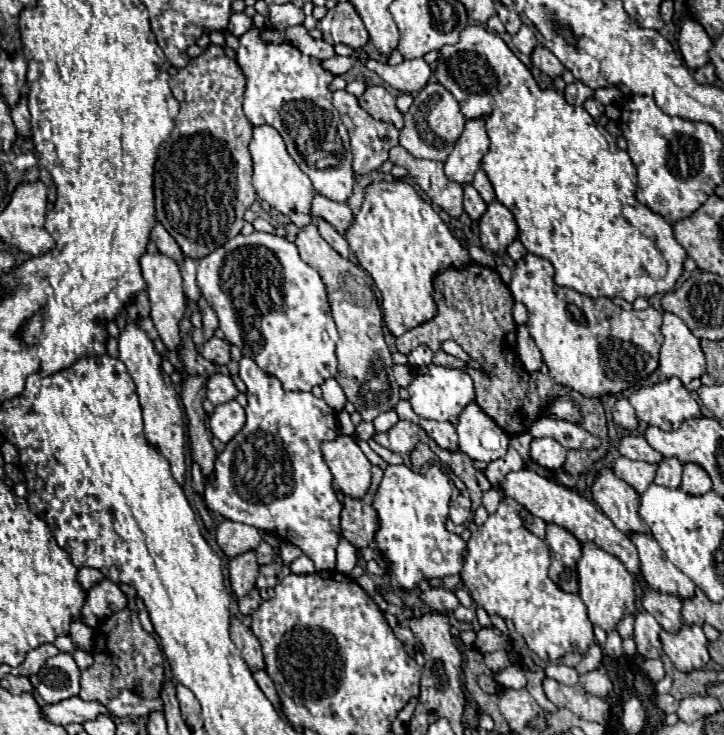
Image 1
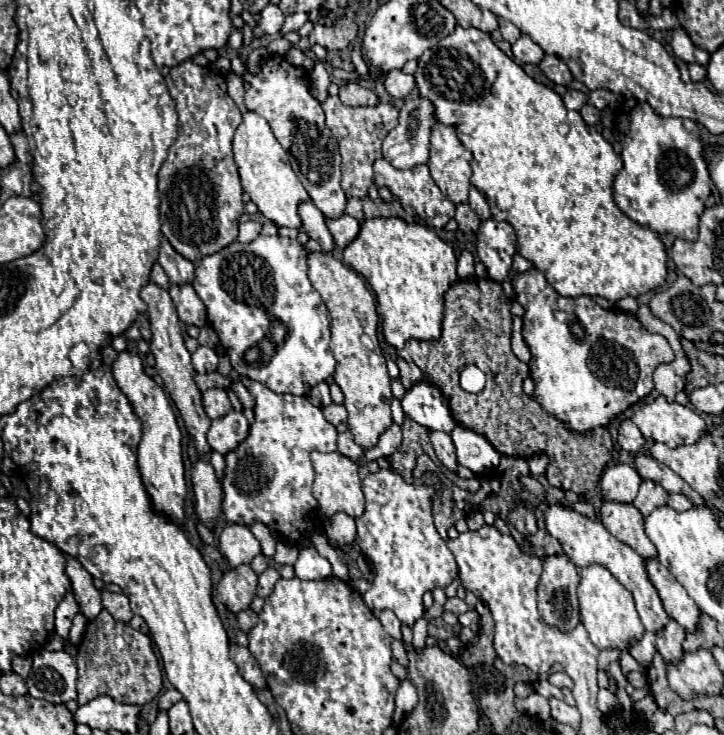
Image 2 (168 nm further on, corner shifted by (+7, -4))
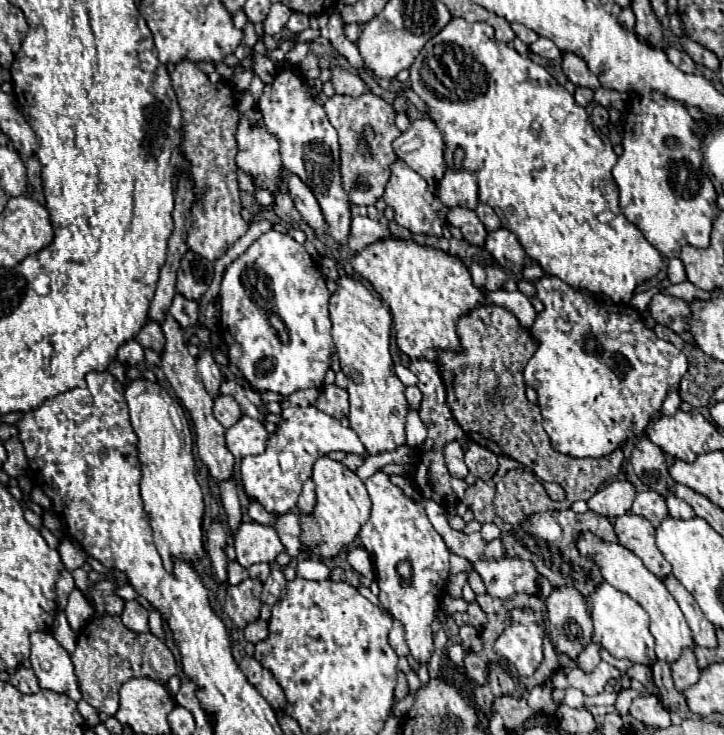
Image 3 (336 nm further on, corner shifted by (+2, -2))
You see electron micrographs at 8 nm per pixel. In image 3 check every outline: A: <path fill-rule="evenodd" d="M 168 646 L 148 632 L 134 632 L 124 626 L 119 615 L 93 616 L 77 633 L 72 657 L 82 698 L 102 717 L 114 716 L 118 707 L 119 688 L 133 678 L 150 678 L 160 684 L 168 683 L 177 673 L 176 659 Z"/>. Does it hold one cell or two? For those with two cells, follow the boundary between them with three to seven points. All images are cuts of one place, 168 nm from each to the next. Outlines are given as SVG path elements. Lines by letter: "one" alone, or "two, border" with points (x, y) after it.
A: one

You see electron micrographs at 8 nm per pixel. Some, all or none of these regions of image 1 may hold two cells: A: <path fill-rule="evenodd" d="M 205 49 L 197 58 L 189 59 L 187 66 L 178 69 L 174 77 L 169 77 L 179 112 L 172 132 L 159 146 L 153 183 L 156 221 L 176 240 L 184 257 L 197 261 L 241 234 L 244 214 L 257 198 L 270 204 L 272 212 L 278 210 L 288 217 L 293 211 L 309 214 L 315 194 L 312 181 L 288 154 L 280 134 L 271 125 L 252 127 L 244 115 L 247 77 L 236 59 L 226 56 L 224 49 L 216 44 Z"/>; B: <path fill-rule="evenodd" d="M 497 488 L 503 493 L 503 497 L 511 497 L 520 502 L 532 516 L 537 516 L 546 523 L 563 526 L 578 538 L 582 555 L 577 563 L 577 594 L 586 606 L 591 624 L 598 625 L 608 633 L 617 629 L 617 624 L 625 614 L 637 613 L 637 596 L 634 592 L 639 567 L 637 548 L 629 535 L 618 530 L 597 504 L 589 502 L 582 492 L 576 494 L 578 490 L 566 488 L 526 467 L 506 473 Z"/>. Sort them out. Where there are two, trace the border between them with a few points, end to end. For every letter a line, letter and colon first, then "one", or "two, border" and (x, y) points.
A: two, border (253, 127), (248, 150), (252, 160), (252, 185), (258, 197)
B: two, border (581, 543), (583, 541), (591, 541), (605, 551), (609, 551), (635, 576)

